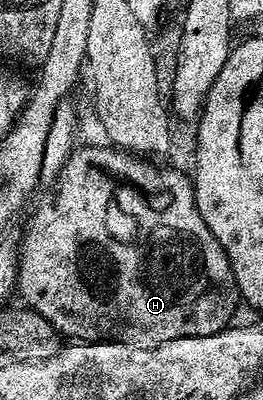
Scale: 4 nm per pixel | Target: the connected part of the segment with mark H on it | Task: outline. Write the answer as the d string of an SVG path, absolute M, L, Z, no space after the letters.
M106 145L107 147L83 147L71 152L69 161L61 169L61 173L54 180L55 192L52 195L47 195L35 207L35 212L31 215L31 220L27 223L27 232L23 235L23 243L18 244L19 248L19 277L17 280L18 294L23 294L22 302L31 310L41 313L41 317L45 317L45 321L49 321L55 326L55 330L60 336L66 337L71 341L106 341L109 343L124 343L125 345L133 345L137 349L153 349L157 345L165 345L165 341L177 341L183 337L209 337L213 333L223 330L232 322L231 319L235 315L235 306L240 306L239 290L235 284L233 277L233 269L229 265L229 257L225 253L225 249L221 249L221 245L217 241L217 237L213 237L213 233L209 229L209 225L205 225L205 221L201 217L201 213L197 209L197 201L195 200L195 188L192 180L187 179L175 167L158 167L158 162L152 161L147 157L132 155L129 151L121 151L114 145Z

